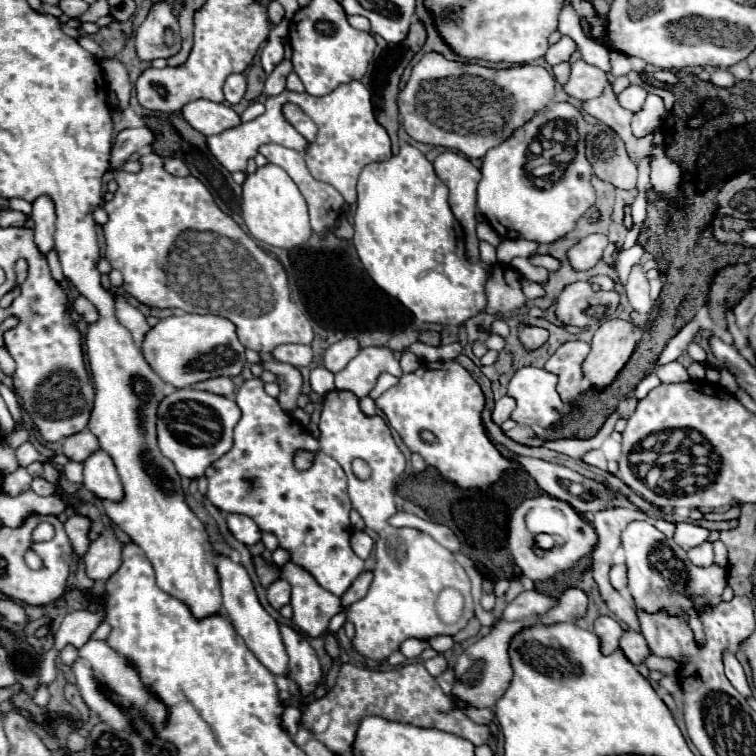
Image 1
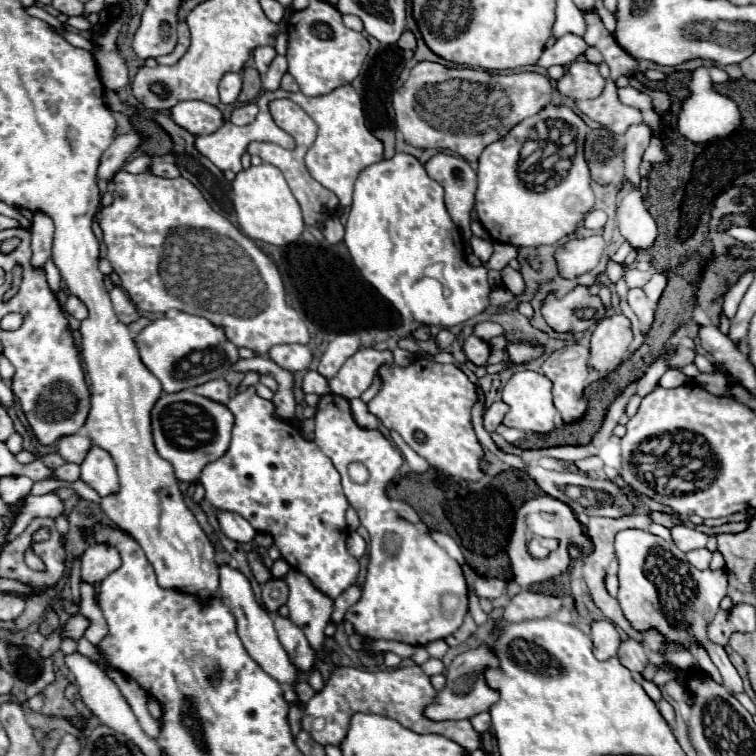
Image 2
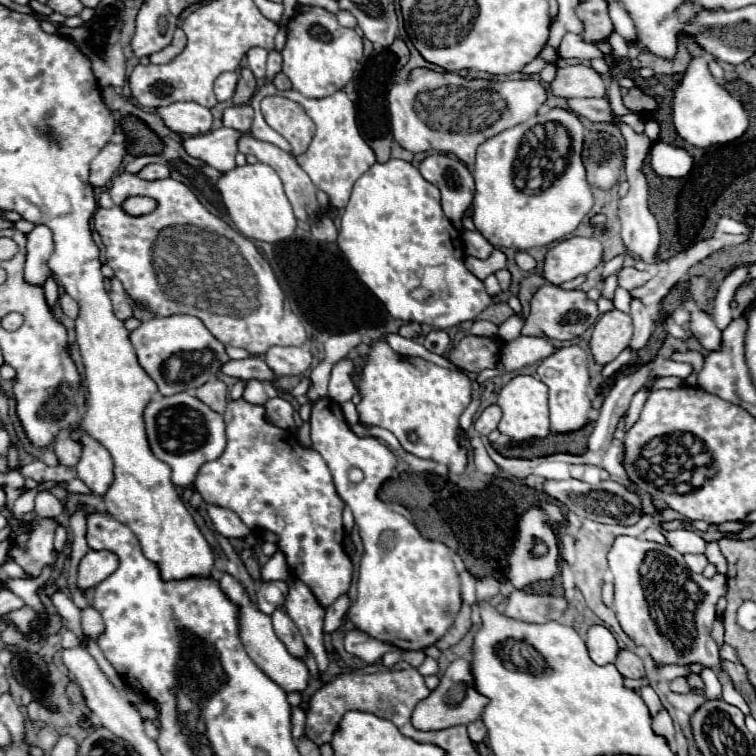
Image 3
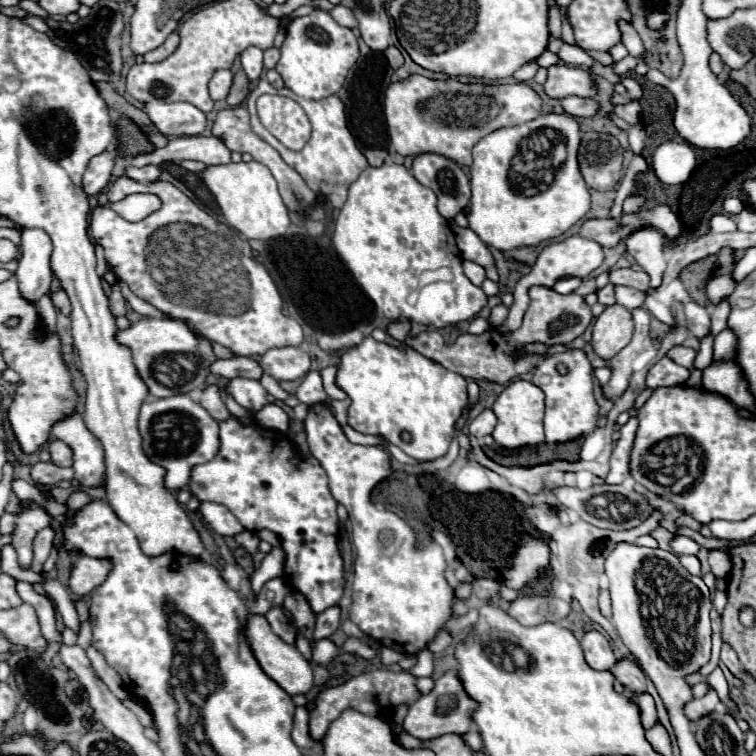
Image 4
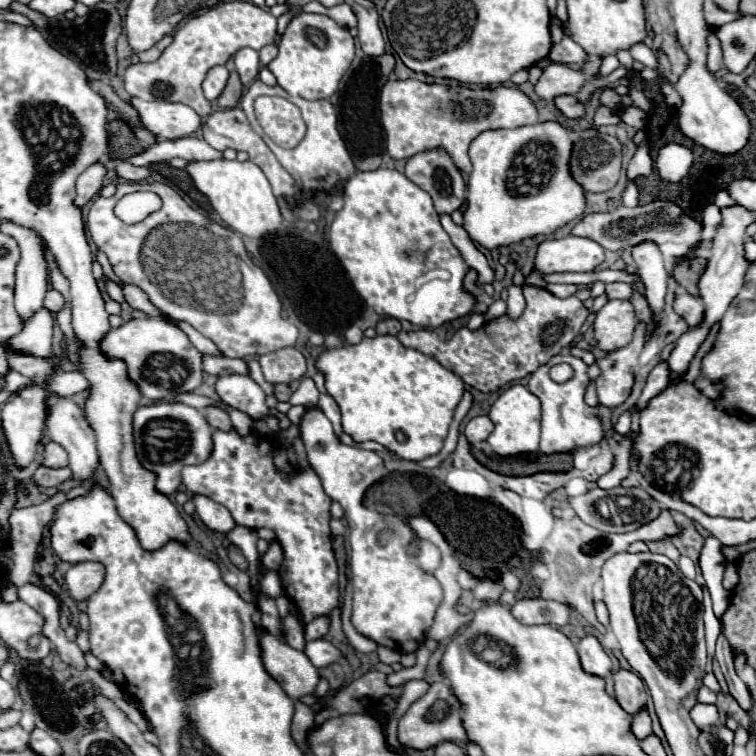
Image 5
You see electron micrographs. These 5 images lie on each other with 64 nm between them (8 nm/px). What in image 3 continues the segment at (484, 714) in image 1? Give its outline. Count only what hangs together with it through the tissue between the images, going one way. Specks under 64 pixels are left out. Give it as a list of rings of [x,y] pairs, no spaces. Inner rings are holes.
[[[482,720],[472,722],[466,730],[468,730],[468,738],[472,738],[472,742],[474,742],[474,744],[480,744],[480,742],[486,738],[486,728],[484,728]]]

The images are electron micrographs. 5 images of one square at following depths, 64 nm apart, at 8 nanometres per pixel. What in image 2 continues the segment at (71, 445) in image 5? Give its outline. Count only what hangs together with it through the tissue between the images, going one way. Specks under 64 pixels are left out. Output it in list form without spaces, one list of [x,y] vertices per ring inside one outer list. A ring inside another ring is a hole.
[[[96,444],[88,450],[80,466],[80,478],[90,488],[94,488],[100,496],[118,490],[118,476],[116,476],[116,466],[112,462],[112,456]]]

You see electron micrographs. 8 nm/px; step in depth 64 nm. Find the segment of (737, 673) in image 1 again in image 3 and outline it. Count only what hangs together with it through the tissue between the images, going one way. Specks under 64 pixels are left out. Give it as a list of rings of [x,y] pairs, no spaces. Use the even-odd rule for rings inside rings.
[[[618,536],[610,554],[608,568],[614,574],[614,612],[624,630],[624,634],[636,644],[644,646],[654,660],[656,668],[664,664],[690,666],[690,664],[708,664],[714,670],[720,668],[722,660],[718,654],[718,644],[710,636],[712,622],[716,620],[716,602],[726,594],[726,576],[716,574],[712,580],[702,574],[692,574],[688,566],[684,566],[682,554],[678,554],[668,544],[646,542],[642,538]]]

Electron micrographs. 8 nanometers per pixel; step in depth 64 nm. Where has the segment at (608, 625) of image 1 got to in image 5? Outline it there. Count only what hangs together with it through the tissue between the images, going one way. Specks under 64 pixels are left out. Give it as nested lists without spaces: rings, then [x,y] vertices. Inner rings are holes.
[[[586,636],[580,640],[580,644],[576,646],[578,656],[580,656],[580,664],[582,670],[588,674],[596,674],[596,676],[608,676],[612,662],[610,656],[604,652],[604,648],[600,646],[600,642],[594,636]]]

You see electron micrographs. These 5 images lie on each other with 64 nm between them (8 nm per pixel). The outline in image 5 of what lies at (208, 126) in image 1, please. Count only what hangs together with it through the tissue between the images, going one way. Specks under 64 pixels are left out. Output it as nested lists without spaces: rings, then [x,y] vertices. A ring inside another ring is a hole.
[[[130,98],[130,104],[138,112],[140,124],[162,140],[164,138],[176,140],[176,138],[190,136],[202,124],[202,118],[184,104],[146,102],[140,98]]]

